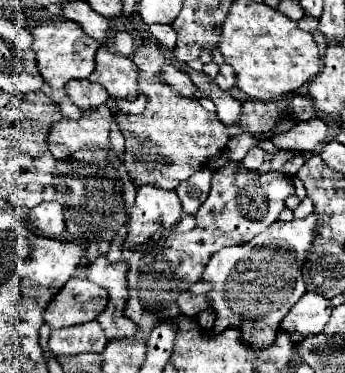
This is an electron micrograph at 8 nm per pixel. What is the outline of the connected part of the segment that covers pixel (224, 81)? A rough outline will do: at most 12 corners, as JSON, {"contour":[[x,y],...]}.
{"contour":[[227,64],[219,68],[217,84],[221,90],[235,86],[233,68]]}

